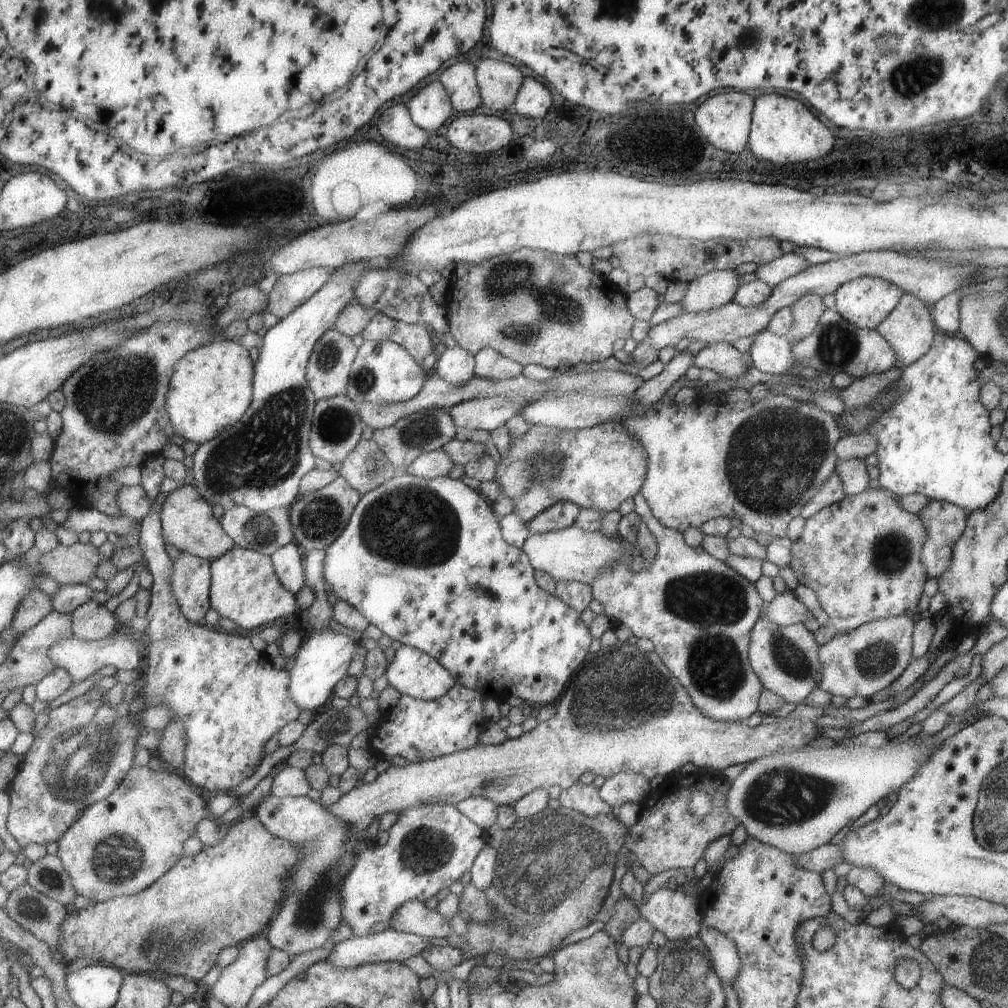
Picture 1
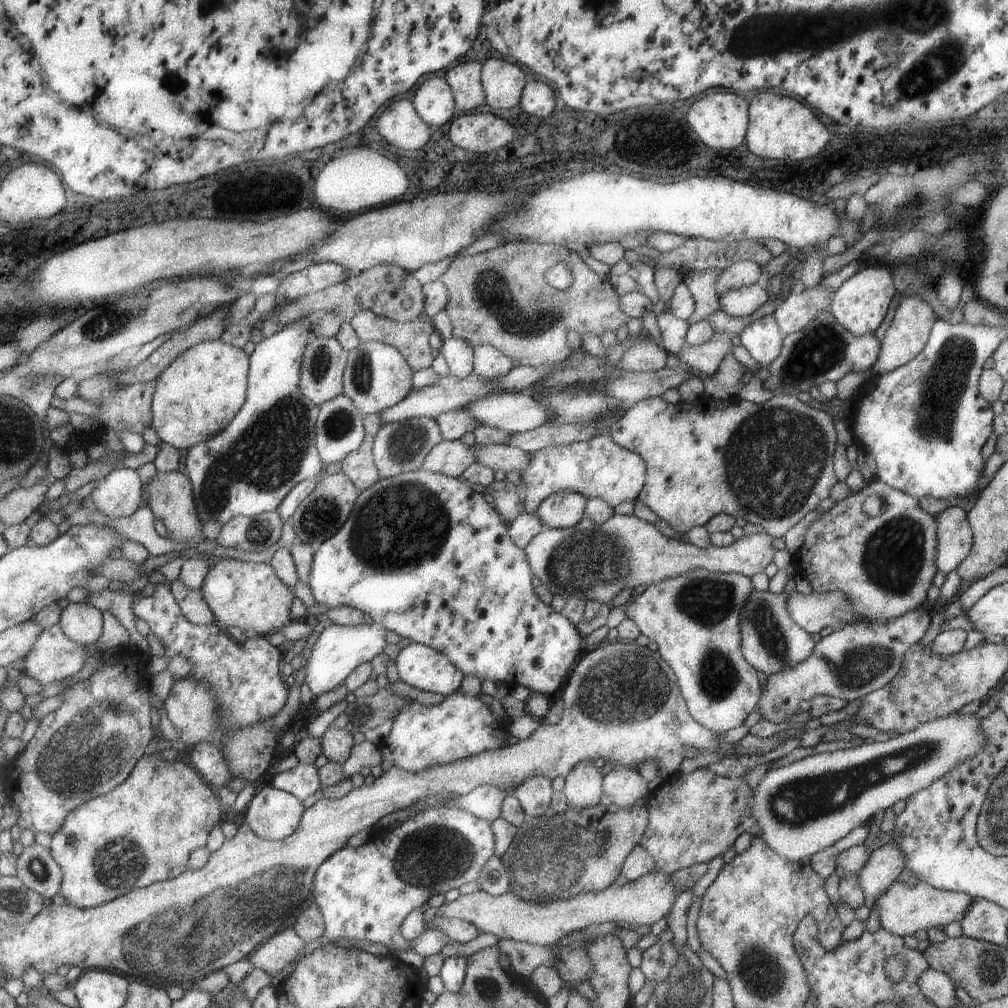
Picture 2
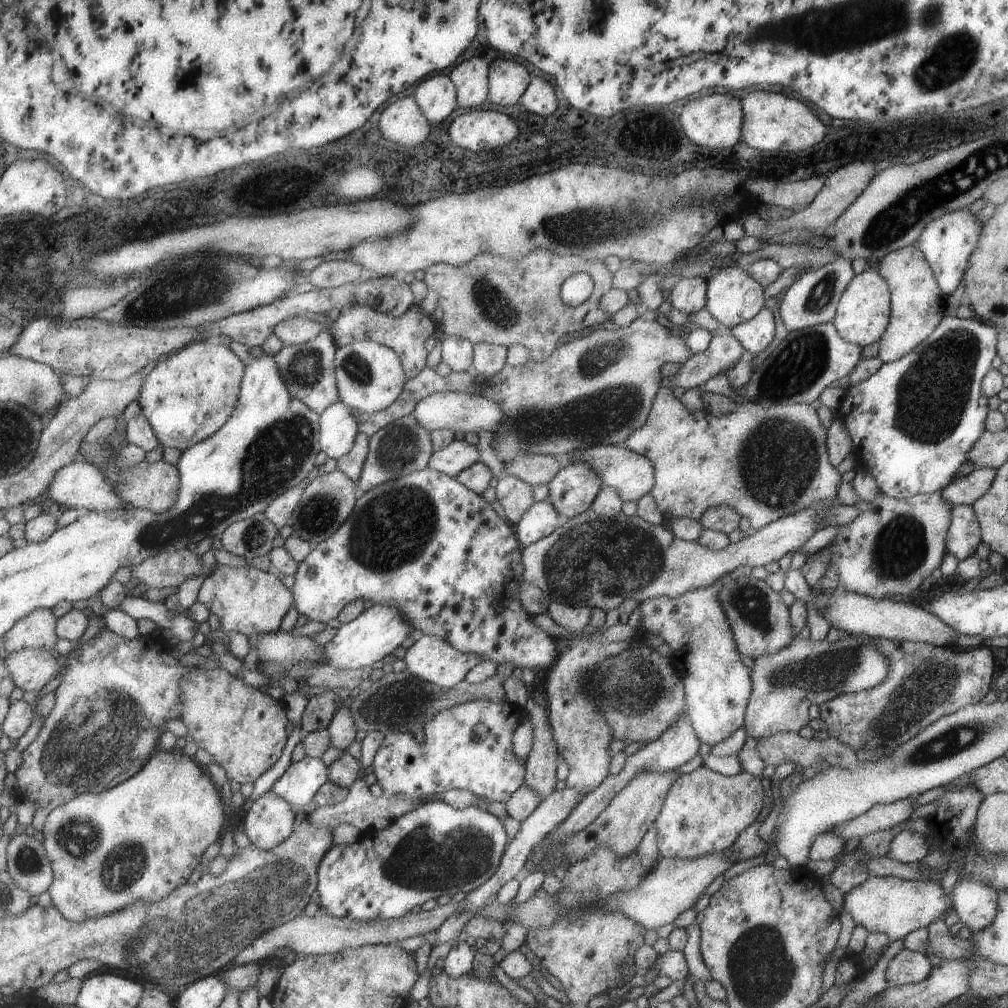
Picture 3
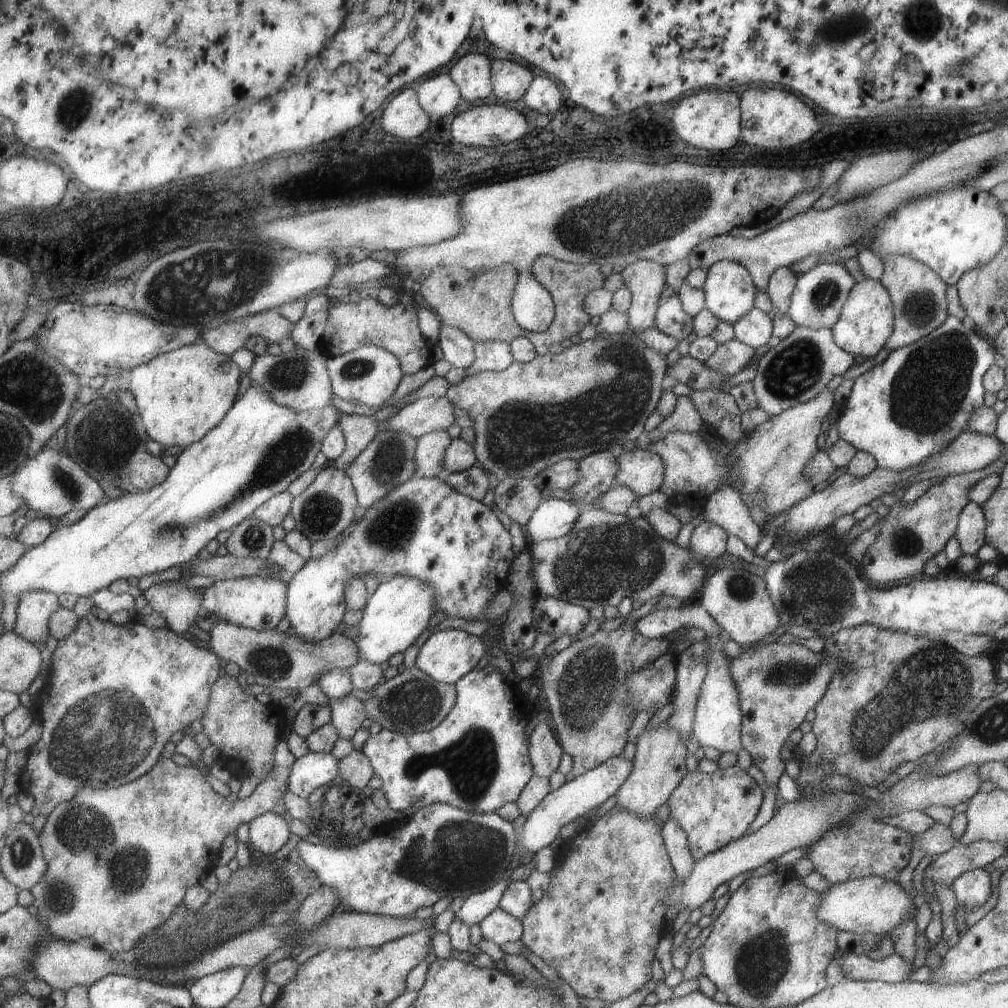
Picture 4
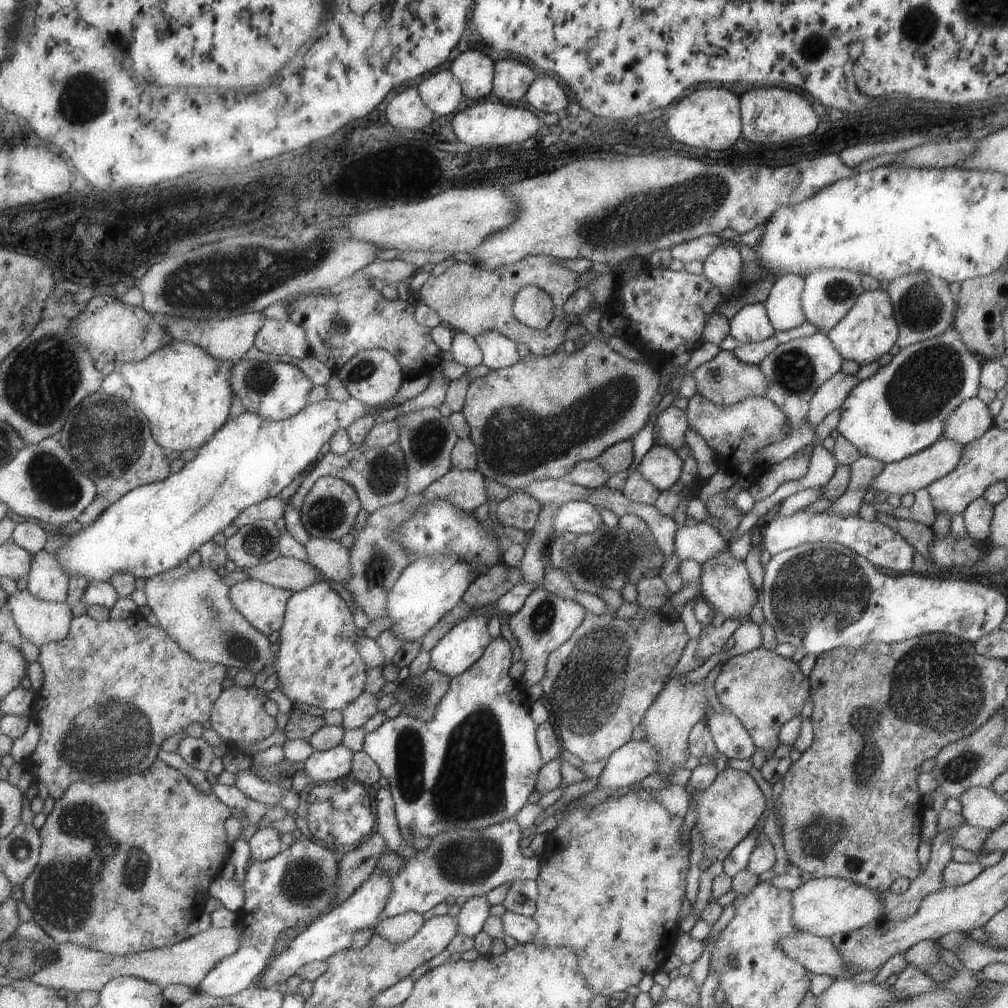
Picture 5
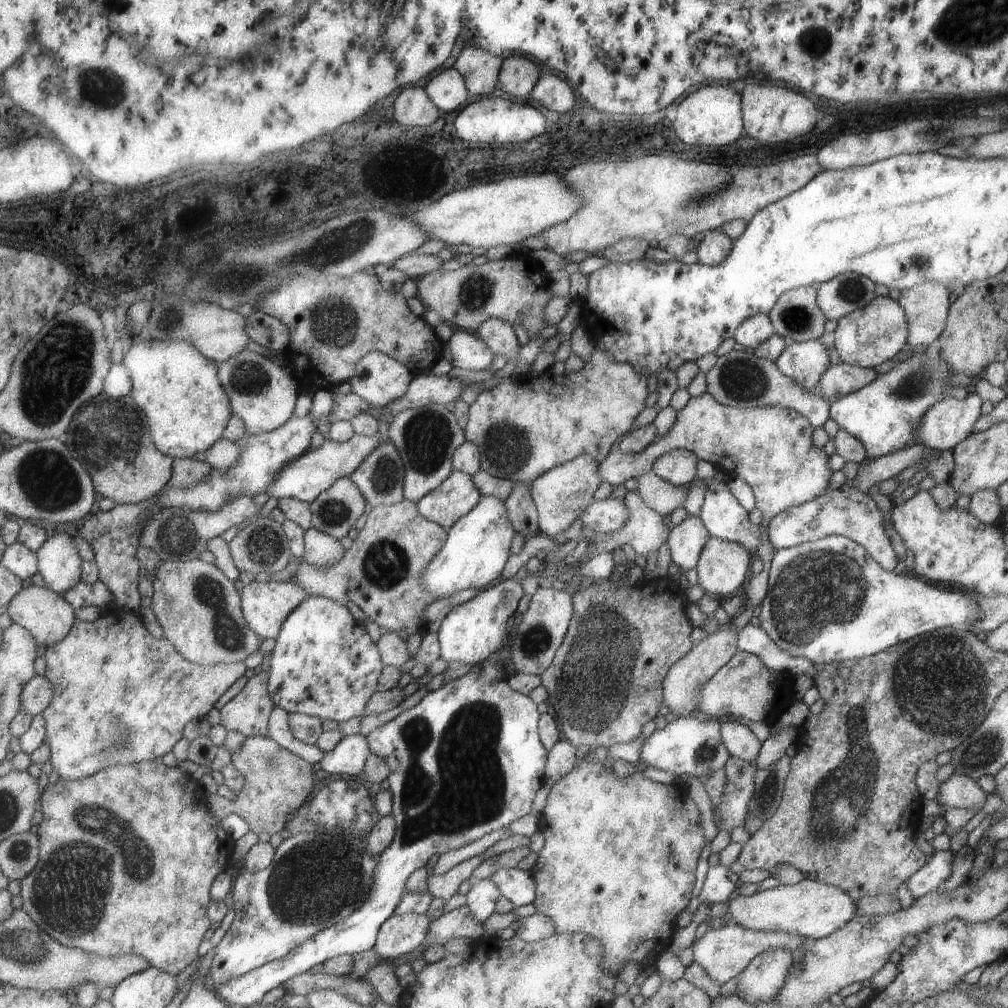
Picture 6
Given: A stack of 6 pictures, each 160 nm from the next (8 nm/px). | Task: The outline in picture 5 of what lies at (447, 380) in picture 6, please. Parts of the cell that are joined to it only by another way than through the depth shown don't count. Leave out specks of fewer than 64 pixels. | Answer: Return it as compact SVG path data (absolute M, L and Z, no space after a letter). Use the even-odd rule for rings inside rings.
M329 396L325 400L319 401L318 403L313 403L307 405L301 412L298 412L295 416L291 418L274 421L269 419L264 419L262 416L256 415L255 413L245 412L242 415L239 415L236 419L230 418L227 421L225 427L223 427L217 435L214 436L213 440L210 440L209 443L204 444L200 449L197 450L197 456L192 461L187 462L186 467L179 471L178 473L172 474L167 480L157 481L148 485L140 486L134 491L128 492L125 496L122 496L115 504L107 507L93 522L93 524L84 526L86 529L79 534L74 534L69 536L69 540L66 545L61 548L56 555L60 560L60 563L63 565L63 570L69 574L69 578L73 578L73 574L81 574L83 578L87 578L90 584L93 582L111 582L111 578L119 572L129 572L133 574L137 579L145 579L148 581L151 578L155 578L159 574L162 574L164 571L172 570L177 568L180 564L184 564L185 560L191 556L191 552L194 550L197 551L202 544L205 544L208 540L215 538L217 532L221 532L223 528L227 528L229 524L234 524L234 520L240 515L240 512L243 512L246 508L249 508L255 503L263 502L264 500L270 499L271 497L276 497L281 494L281 490L285 490L293 480L297 477L303 477L318 461L319 452L321 448L329 443L333 438L333 435L339 429L347 429L350 427L356 420L362 419L363 417L377 416L381 414L383 410L389 410L393 406L399 405L397 403L397 398L393 397L390 401L387 401L382 405L368 405L362 400L359 400L355 397L349 397L349 400L339 402L338 400L331 399Z

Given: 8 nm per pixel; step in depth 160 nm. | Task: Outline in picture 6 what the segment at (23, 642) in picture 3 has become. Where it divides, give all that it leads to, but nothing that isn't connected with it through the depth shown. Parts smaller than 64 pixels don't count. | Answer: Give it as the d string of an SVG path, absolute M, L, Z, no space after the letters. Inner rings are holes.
M57 533L49 537L38 550L38 557L45 584L60 595L82 580L84 561L75 546L75 535Z

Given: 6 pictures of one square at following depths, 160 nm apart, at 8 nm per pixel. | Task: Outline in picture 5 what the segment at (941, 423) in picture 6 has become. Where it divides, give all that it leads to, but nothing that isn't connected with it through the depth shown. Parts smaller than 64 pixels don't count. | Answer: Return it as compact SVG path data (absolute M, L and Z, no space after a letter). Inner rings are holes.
M979 398L966 399L944 421L941 438L965 445L981 437L994 421Z

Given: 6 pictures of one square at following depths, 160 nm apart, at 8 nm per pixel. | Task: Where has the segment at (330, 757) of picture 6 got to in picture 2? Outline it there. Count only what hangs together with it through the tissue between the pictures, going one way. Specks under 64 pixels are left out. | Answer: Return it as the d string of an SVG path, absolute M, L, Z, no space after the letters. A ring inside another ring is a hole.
M300 763L297 768L276 775L273 787L295 794L301 800L305 800L315 794L317 790L322 790L319 769L315 768L313 764Z

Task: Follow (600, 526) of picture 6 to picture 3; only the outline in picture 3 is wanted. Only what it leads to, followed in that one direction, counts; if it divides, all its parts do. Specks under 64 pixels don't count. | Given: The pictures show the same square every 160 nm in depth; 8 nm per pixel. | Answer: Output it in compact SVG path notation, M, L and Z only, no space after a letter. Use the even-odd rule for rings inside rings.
M547 499L534 502L513 525L521 548L551 534L557 526L557 515L555 507Z

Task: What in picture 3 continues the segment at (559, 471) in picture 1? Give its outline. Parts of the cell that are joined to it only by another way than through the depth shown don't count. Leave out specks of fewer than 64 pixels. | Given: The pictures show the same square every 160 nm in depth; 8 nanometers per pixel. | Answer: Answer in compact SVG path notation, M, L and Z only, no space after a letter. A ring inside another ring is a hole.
M595 445L569 455L571 462L585 461L596 472L601 487L613 487L622 502L636 502L654 485L654 468L651 461L623 445Z

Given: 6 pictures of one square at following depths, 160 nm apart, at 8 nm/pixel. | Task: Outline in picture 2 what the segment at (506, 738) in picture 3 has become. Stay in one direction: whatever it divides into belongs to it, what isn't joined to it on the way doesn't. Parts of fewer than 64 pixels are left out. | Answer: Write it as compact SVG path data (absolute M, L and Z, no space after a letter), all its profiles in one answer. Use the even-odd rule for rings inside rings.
M466 675L461 680L456 692L447 695L439 704L423 706L411 700L407 706L401 708L401 714L395 718L390 734L381 743L381 752L385 756L382 769L389 772L391 768L403 768L409 772L419 772L429 766L441 766L449 764L453 760L463 760L473 754L479 754L485 750L502 748L505 744L505 730L502 724L498 723L487 704L481 702L478 695L481 693L481 682L477 676Z

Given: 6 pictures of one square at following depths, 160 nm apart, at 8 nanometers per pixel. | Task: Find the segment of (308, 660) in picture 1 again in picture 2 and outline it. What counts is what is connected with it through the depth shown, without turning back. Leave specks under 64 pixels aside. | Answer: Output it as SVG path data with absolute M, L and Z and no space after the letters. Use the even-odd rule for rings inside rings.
M339 624L330 625L318 637L311 650L311 656L305 667L306 677L304 692L315 698L335 690L343 684L347 678L364 663L371 663L385 650L387 646L388 631L381 625L359 624L359 626L343 626Z

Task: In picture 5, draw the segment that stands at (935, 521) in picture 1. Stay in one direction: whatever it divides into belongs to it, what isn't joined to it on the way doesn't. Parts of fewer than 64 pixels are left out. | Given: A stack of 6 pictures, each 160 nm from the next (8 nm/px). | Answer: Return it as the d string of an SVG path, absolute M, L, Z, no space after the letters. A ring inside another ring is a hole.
M982 497L969 502L963 510L962 516L967 535L971 536L978 544L982 542L988 544L990 521L992 520L993 514L994 506L987 503L987 500Z

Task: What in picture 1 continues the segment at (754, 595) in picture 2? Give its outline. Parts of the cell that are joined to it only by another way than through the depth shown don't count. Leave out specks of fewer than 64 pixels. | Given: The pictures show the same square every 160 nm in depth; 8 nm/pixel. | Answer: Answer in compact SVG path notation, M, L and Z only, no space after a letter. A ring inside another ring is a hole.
M761 614L755 620L749 632L749 650L747 658L753 673L759 678L761 685L773 692L787 703L797 706L805 700L805 696L817 688L821 674L819 674L819 646L813 634L802 623L775 626Z

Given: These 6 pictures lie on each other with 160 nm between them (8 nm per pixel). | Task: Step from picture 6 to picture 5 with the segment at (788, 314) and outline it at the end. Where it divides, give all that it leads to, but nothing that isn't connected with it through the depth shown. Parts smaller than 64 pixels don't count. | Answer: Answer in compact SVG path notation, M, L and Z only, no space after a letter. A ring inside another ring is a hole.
M786 275L774 282L767 299L761 304L774 332L788 331L806 322L800 297L804 280Z

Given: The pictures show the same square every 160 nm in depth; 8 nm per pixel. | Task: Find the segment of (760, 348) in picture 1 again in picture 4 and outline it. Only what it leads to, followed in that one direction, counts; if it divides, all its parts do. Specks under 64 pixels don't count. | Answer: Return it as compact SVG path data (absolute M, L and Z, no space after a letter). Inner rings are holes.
M751 307L741 318L732 322L734 338L752 349L766 344L771 336L771 315Z

